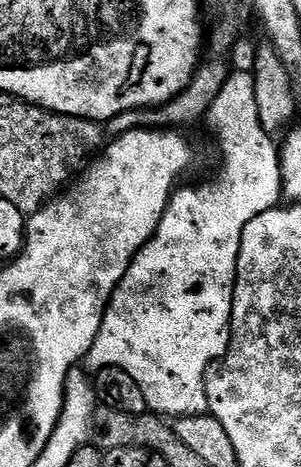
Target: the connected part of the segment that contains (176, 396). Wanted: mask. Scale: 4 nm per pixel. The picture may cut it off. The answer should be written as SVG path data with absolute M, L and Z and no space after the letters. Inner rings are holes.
M246 71L229 72L226 83L222 83L222 91L218 91L218 99L208 109L206 124L212 128L212 133L216 136L216 145L220 148L220 170L216 173L213 181L208 181L205 185L188 185L177 188L168 201L166 211L154 231L154 235L144 246L136 252L136 257L130 263L126 275L117 285L112 302L104 313L102 327L98 331L98 339L94 347L84 356L83 368L89 374L95 375L100 369L106 367L122 367L126 375L138 383L138 388L142 391L142 396L146 398L149 410L164 419L175 419L178 417L193 417L199 413L208 412L208 400L206 399L206 387L204 380L208 374L210 366L215 365L228 350L228 344L232 338L232 300L234 299L234 287L236 286L236 268L238 267L238 251L242 247L242 231L246 231L246 223L266 211L277 208L282 201L282 175L280 174L280 150L273 134L266 132L258 119L258 108L254 93L254 79L251 73Z

